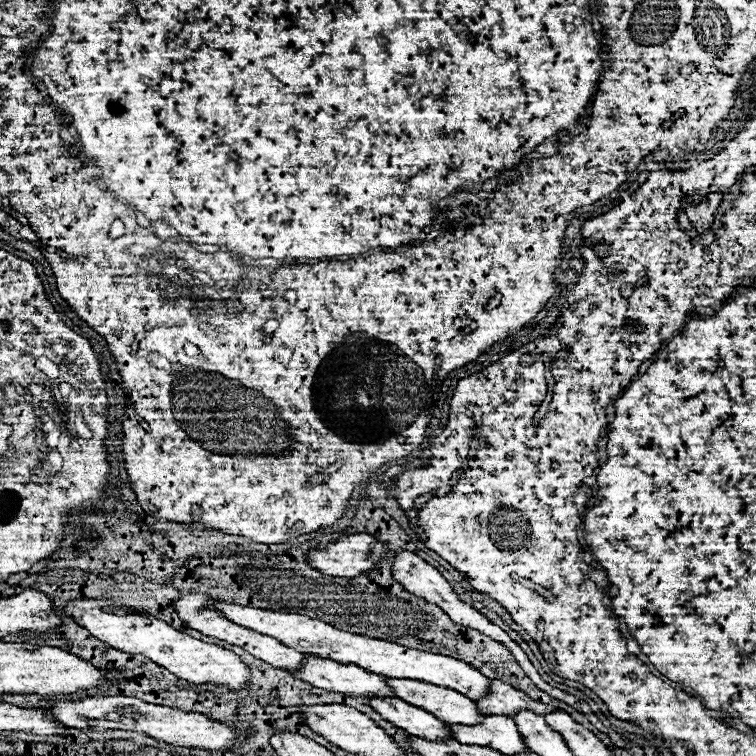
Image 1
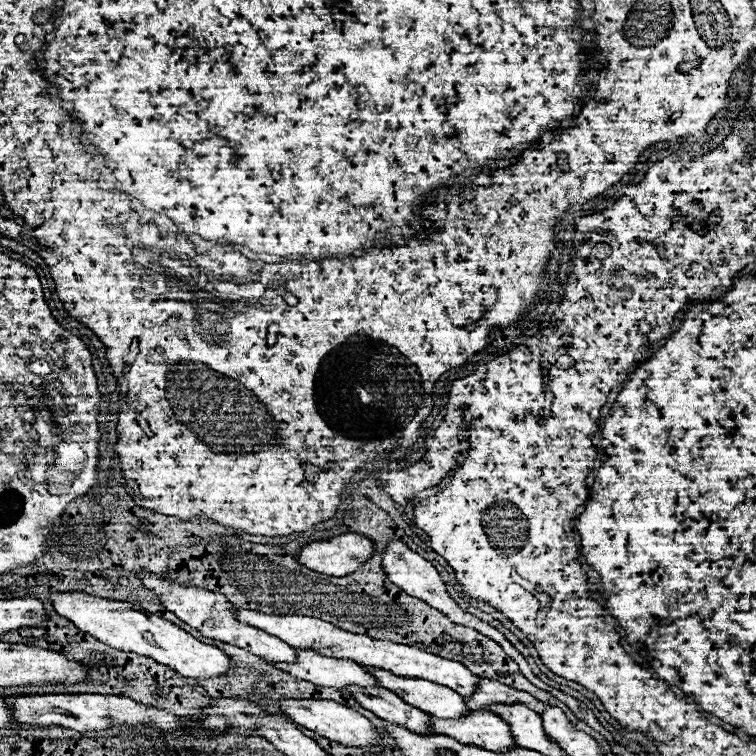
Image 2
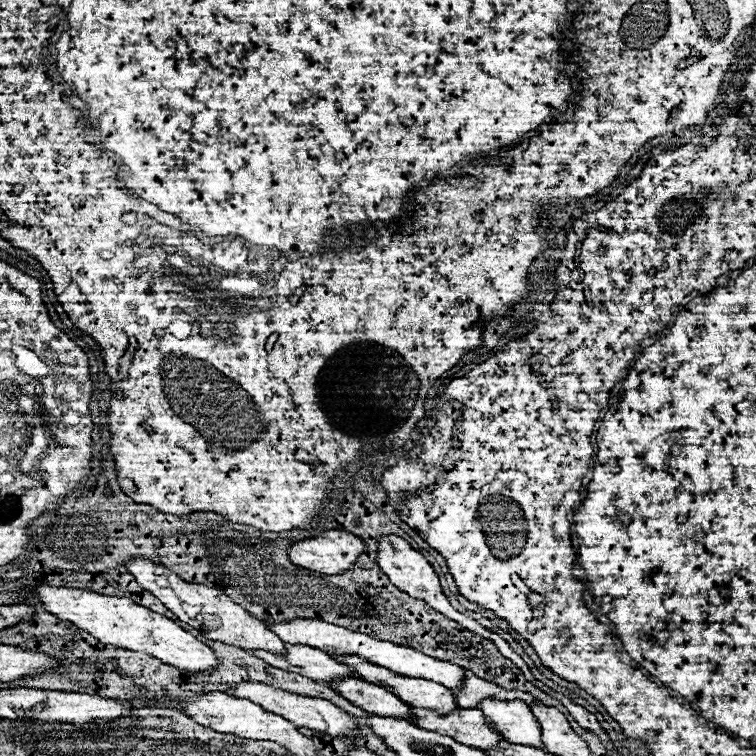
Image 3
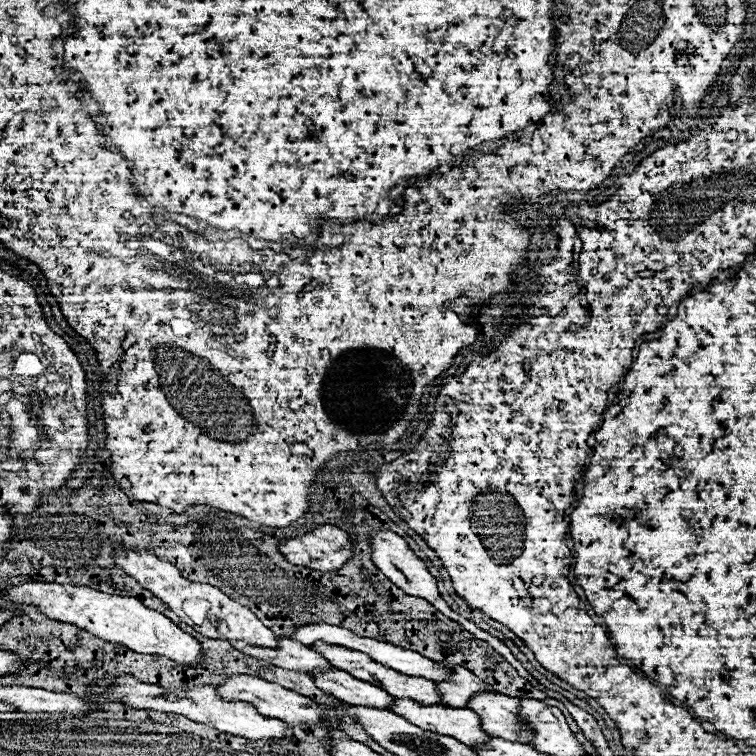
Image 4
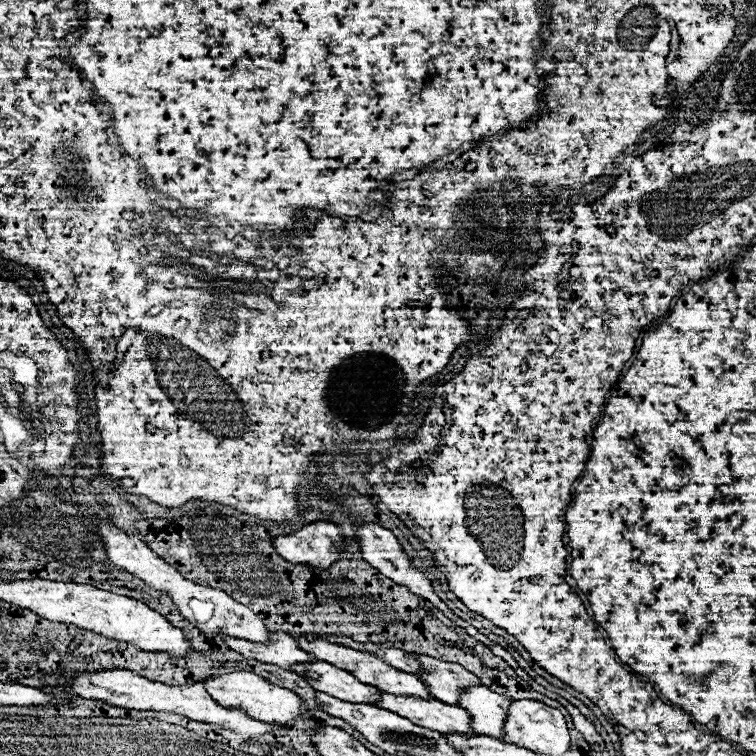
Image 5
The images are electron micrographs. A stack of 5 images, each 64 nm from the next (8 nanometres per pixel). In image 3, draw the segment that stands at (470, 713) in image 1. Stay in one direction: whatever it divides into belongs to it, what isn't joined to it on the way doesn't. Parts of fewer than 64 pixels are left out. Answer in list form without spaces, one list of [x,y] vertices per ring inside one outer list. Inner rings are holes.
[[[338,654],[332,656],[340,662],[348,662],[348,666],[352,666],[352,670],[356,668],[356,674],[360,674],[364,680],[376,682],[378,686],[392,690],[392,694],[396,694],[402,702],[408,702],[412,708],[436,710],[438,714],[450,714],[460,708],[452,692],[438,682],[398,676],[382,666],[372,666],[370,662],[364,662],[362,658],[356,656],[338,656]]]

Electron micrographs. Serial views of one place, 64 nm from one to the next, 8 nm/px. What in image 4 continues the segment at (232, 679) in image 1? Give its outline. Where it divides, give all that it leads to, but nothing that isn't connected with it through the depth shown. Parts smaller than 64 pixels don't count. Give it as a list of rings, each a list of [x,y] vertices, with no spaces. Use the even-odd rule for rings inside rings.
[[[28,582],[22,586],[8,588],[4,598],[18,604],[32,604],[42,610],[52,620],[74,624],[90,634],[102,638],[104,642],[122,644],[140,654],[158,654],[168,660],[178,662],[180,666],[196,666],[202,664],[204,654],[202,646],[196,638],[182,632],[170,618],[164,614],[146,608],[140,600],[130,596],[114,596],[104,594],[88,586],[64,586],[54,582]]]

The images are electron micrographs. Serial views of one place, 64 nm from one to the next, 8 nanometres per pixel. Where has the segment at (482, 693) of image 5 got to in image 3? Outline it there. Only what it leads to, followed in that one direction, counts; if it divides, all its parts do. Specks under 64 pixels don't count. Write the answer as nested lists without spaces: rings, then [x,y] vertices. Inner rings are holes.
[[[484,700],[478,708],[484,710],[488,722],[492,722],[508,742],[546,750],[542,744],[540,724],[528,704],[520,700]]]

